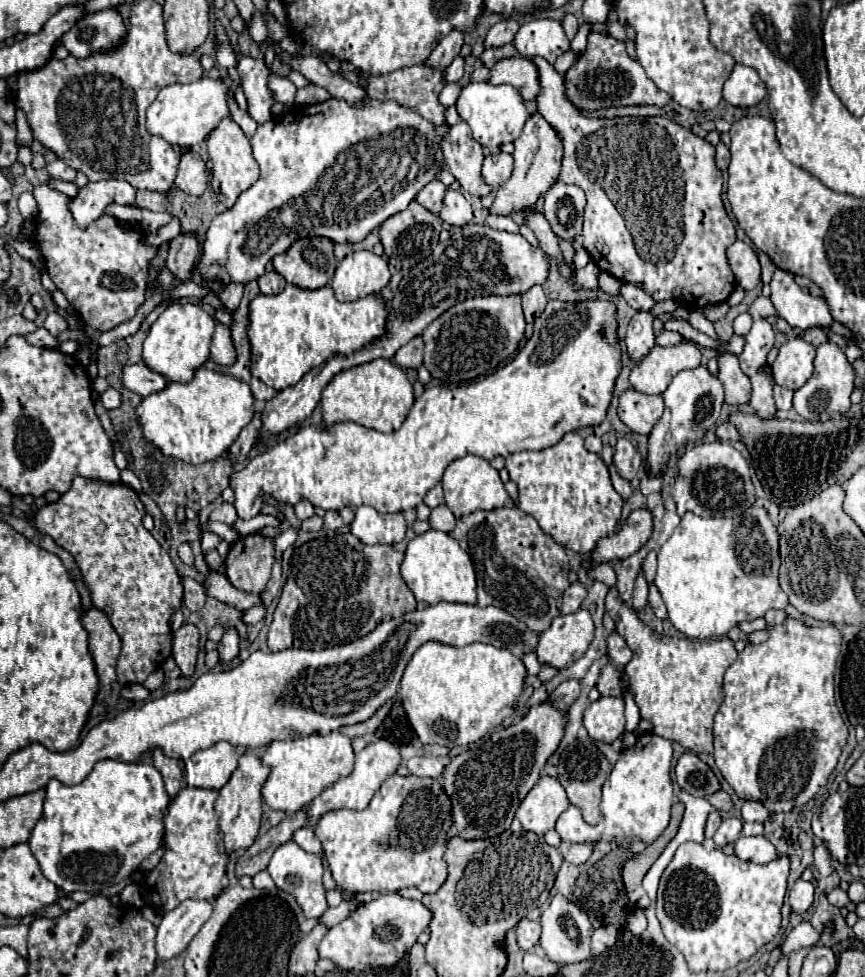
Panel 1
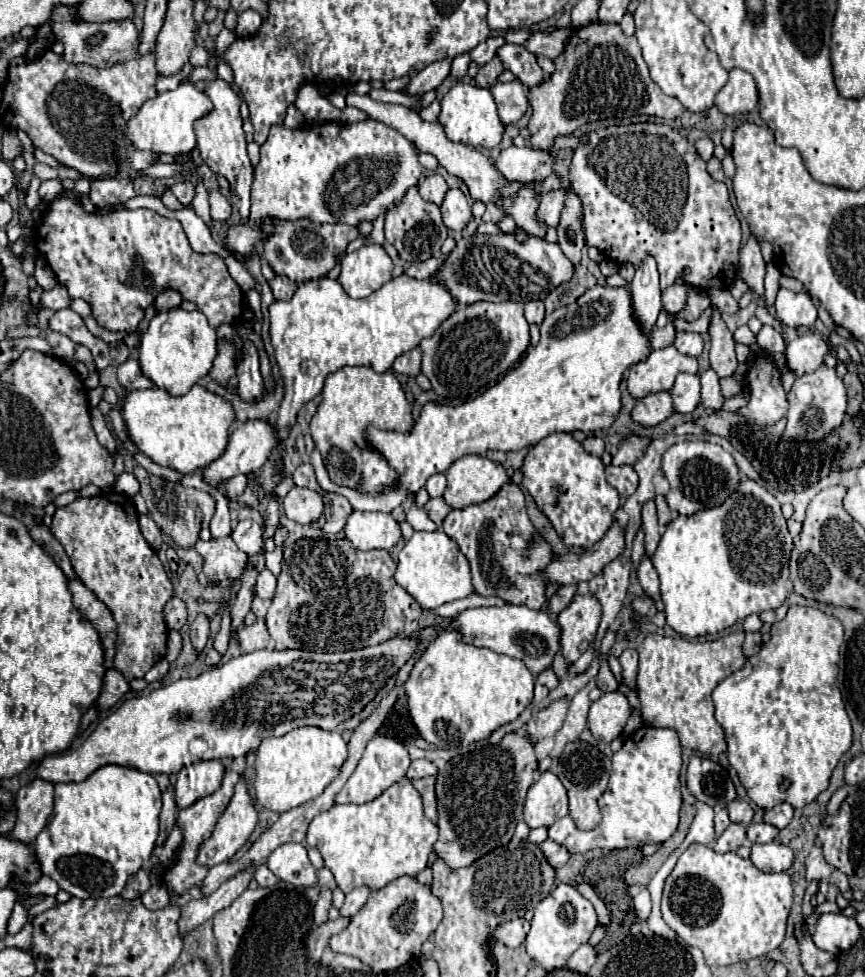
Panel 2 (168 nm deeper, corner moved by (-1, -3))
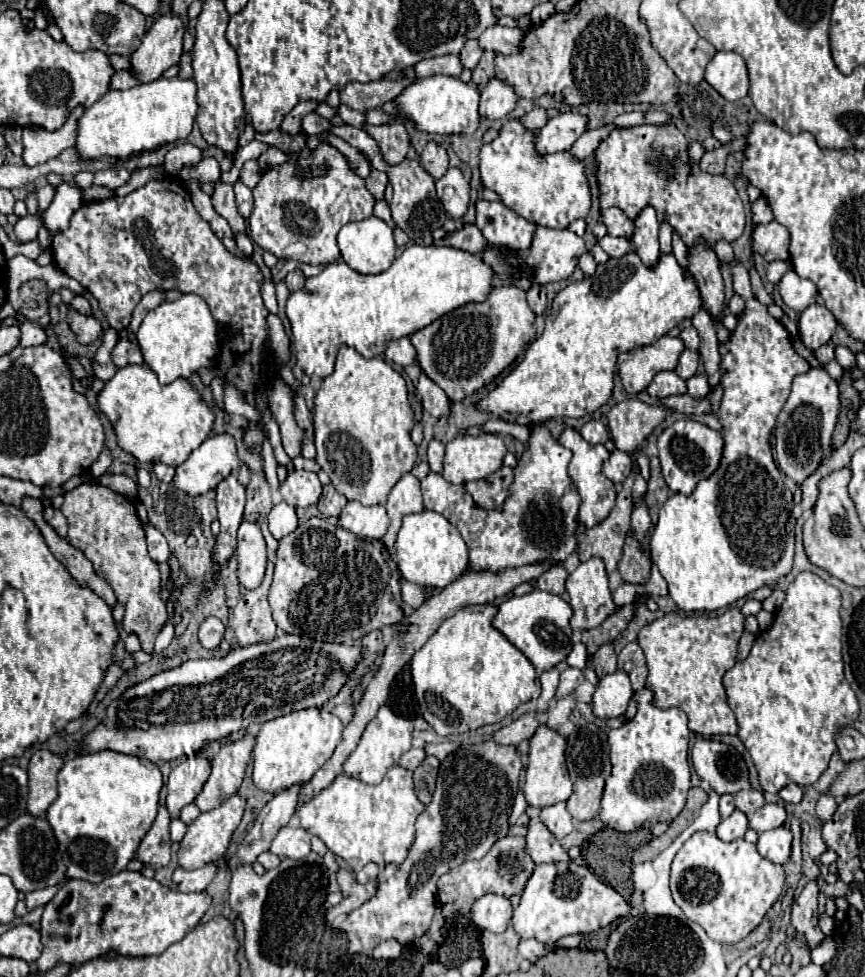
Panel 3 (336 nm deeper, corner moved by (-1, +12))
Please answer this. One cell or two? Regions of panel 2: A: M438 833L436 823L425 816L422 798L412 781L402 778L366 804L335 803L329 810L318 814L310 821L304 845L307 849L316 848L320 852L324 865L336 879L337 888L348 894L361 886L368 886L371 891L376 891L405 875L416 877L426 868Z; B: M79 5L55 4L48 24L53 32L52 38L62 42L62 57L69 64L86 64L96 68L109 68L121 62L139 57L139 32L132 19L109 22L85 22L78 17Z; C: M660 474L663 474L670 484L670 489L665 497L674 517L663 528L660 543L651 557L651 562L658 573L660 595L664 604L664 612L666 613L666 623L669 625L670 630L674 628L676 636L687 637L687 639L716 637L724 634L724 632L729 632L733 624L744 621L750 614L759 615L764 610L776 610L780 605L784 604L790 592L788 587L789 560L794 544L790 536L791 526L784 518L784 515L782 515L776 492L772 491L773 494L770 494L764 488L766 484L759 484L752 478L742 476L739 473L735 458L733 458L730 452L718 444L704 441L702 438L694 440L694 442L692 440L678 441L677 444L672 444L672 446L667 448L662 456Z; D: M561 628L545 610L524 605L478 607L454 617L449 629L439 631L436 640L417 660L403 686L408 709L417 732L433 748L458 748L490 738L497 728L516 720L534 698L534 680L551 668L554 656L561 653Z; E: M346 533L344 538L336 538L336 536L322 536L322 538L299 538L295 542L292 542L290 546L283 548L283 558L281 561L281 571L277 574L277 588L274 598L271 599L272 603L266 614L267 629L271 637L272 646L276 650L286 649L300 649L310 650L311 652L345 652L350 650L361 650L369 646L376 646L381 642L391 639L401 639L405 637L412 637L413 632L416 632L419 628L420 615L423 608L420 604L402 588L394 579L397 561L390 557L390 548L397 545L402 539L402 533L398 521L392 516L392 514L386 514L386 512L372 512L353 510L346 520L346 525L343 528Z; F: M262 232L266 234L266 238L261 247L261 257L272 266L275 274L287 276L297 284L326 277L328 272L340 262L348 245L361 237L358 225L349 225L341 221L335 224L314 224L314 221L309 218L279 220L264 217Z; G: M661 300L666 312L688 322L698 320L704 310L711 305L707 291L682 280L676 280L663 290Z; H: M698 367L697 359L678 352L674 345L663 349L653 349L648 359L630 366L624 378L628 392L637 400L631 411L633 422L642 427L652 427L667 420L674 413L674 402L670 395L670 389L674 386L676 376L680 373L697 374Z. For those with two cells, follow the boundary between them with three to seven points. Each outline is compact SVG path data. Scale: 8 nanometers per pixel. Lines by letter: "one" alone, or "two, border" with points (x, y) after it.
A: one
B: one
C: two, border (742, 476), (737, 486), (721, 503), (698, 509), (689, 515), (674, 516)
D: two, border (449, 629), (456, 629), (473, 645), (487, 647), (519, 659), (534, 679)
E: two, border (345, 536), (358, 549), (382, 548), (388, 551)
F: one
G: two, border (685, 283), (685, 302), (674, 314)
H: two, border (669, 391), (663, 390), (649, 393), (637, 401)

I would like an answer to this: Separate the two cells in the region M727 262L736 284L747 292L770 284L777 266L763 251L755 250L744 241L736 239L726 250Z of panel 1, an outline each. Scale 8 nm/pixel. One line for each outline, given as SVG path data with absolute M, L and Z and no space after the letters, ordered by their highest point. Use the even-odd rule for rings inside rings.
M736 239L726 250L727 262L736 284L747 292L761 286L761 267L756 250L744 241Z
M756 250L756 254L758 255L757 258L759 258L761 267L761 285L770 284L777 266L769 259L768 255L763 253L763 251Z

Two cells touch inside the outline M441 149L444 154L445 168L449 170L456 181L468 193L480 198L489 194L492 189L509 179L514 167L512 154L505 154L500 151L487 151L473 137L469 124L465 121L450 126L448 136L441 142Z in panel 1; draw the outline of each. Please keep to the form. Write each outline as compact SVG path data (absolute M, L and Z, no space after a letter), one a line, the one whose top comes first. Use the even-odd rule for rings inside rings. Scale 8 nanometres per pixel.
M465 121L450 126L448 136L441 142L445 168L468 193L480 198L492 191L482 180L482 163L486 150L473 137Z
M487 151L482 163L482 180L485 184L498 188L498 185L509 179L514 167L512 154L500 151Z

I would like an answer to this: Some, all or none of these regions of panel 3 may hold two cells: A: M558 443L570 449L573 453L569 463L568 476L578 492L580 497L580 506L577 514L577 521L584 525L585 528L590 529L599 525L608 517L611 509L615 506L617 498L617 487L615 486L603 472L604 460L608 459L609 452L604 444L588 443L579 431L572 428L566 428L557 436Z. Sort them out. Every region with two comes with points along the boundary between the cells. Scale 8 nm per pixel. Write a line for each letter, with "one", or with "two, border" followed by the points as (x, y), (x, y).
A: one

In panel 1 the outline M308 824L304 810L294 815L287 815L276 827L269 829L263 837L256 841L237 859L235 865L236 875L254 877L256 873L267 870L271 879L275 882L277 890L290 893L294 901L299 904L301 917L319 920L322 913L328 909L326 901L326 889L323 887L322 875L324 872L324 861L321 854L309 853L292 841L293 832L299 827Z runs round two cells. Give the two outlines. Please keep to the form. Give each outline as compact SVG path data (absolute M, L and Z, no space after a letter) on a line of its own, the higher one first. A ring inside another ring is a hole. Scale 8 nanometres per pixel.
M304 810L294 815L287 815L276 827L269 829L263 837L256 838L256 841L237 859L235 865L236 875L254 877L256 873L266 870L269 860L276 849L292 840L293 832L299 827L308 824Z
M292 840L276 849L269 860L266 870L275 882L277 890L290 893L299 904L301 917L319 920L322 913L328 909L326 889L323 887L322 875L324 861L321 854L309 853Z

